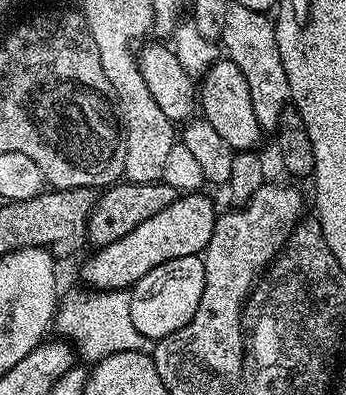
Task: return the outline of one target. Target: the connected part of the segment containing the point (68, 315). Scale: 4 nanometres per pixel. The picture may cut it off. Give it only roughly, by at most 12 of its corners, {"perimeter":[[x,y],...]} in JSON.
{"perimeter":[[81,290],[61,301],[56,332],[93,366],[149,353],[130,292]]}

